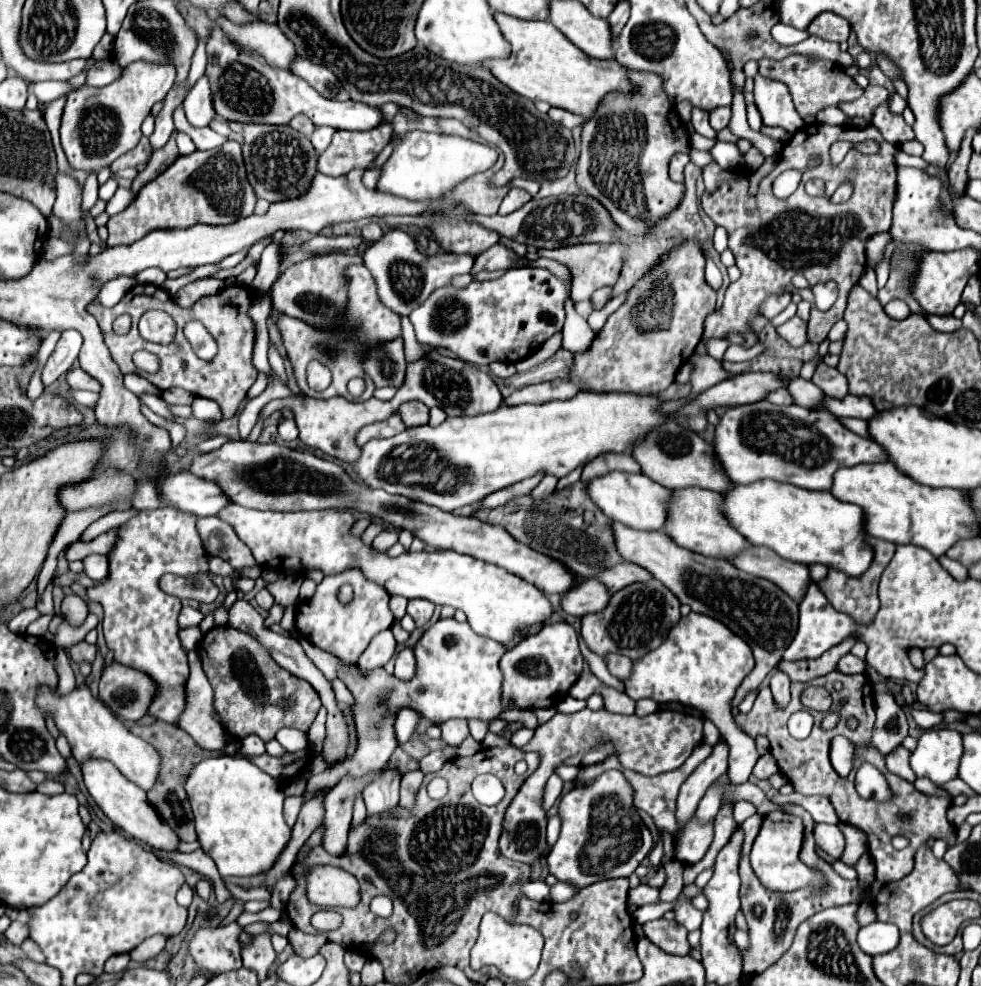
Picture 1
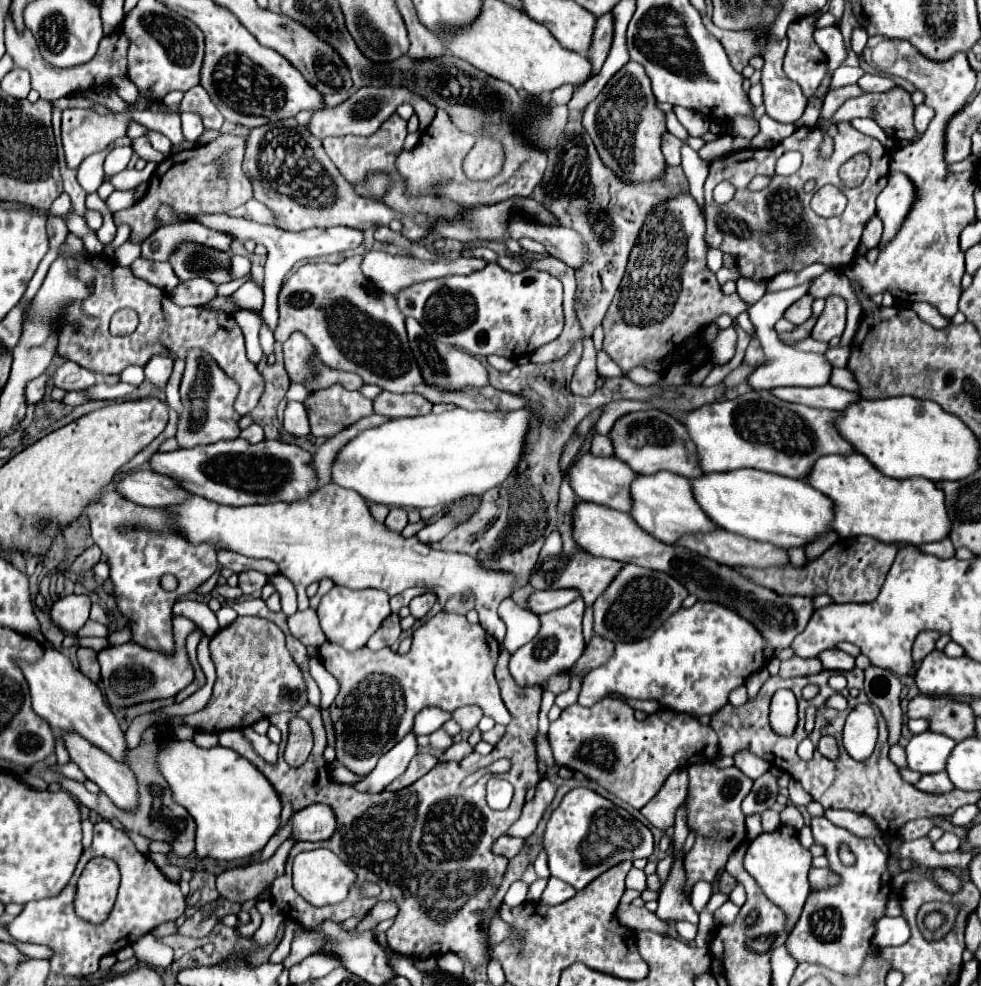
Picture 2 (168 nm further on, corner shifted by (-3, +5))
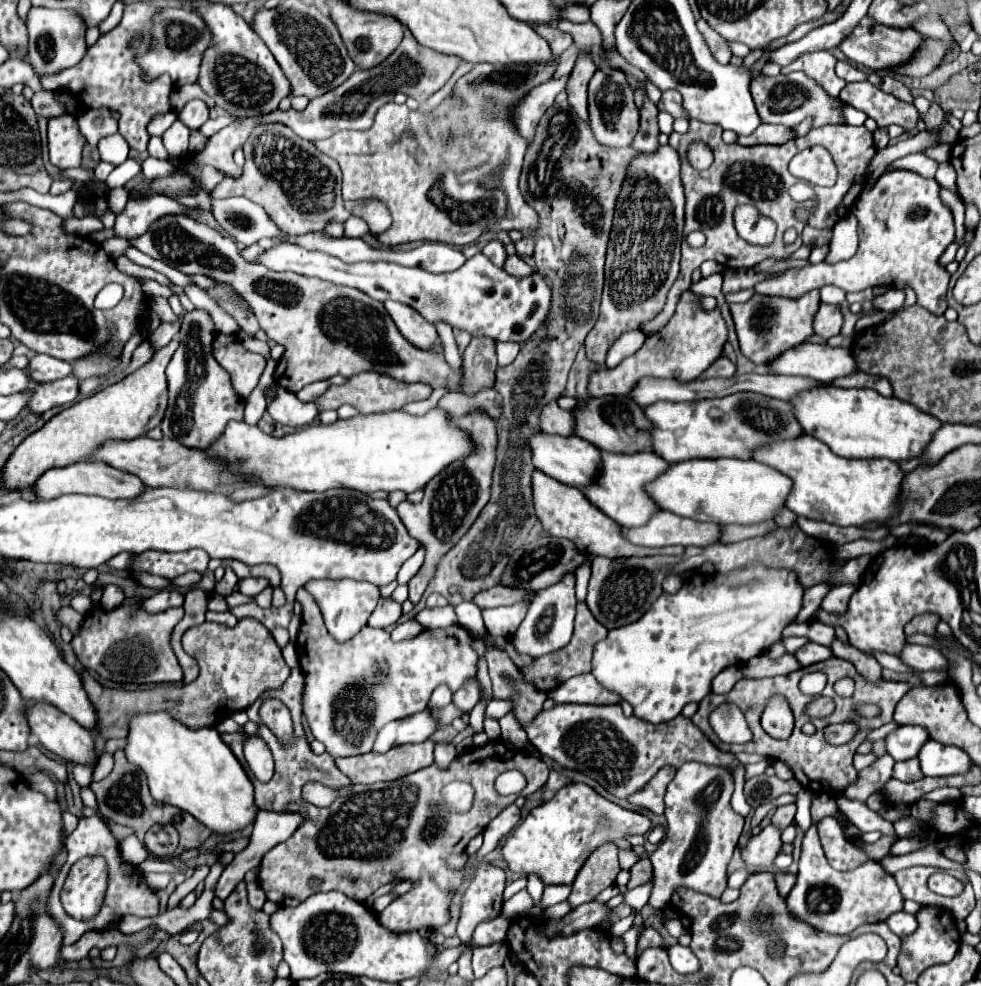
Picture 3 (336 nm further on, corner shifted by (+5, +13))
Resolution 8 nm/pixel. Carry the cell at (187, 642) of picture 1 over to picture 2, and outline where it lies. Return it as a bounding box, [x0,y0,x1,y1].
[97,616,195,708]

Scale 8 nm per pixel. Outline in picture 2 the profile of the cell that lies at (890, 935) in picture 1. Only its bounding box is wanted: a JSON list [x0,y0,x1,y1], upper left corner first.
[873,916,911,946]

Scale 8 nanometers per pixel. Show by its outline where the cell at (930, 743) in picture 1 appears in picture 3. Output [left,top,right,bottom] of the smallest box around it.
[887,726,929,760]

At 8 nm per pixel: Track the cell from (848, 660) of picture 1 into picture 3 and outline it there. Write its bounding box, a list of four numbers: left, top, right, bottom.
[795,642,833,666]

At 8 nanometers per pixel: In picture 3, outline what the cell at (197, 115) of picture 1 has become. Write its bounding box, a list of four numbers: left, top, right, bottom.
[163,120,191,158]

